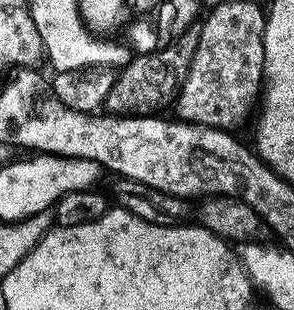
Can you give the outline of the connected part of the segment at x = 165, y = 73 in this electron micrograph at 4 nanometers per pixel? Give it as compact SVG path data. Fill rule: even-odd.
M194 23L186 27L174 41L170 41L162 49L151 54L136 54L120 66L119 72L111 83L111 91L107 91L104 108L116 115L149 115L161 111L165 104L176 98L181 84L185 81L187 71L191 67L191 59L195 59L195 47L199 47L200 24Z

